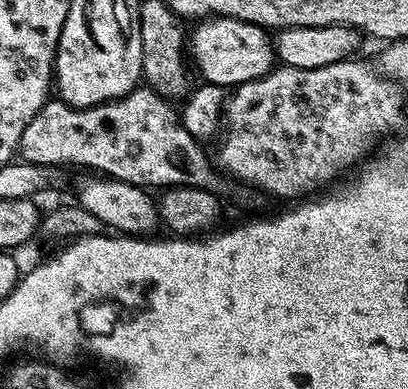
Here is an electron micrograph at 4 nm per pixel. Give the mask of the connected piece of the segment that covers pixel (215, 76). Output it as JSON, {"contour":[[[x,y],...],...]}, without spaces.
{"contour":[[[207,17],[198,21],[193,30],[191,62],[201,69],[201,74],[210,86],[236,88],[242,82],[250,82],[268,74],[275,66],[275,42],[267,35],[266,27],[256,26],[234,18]]]}

